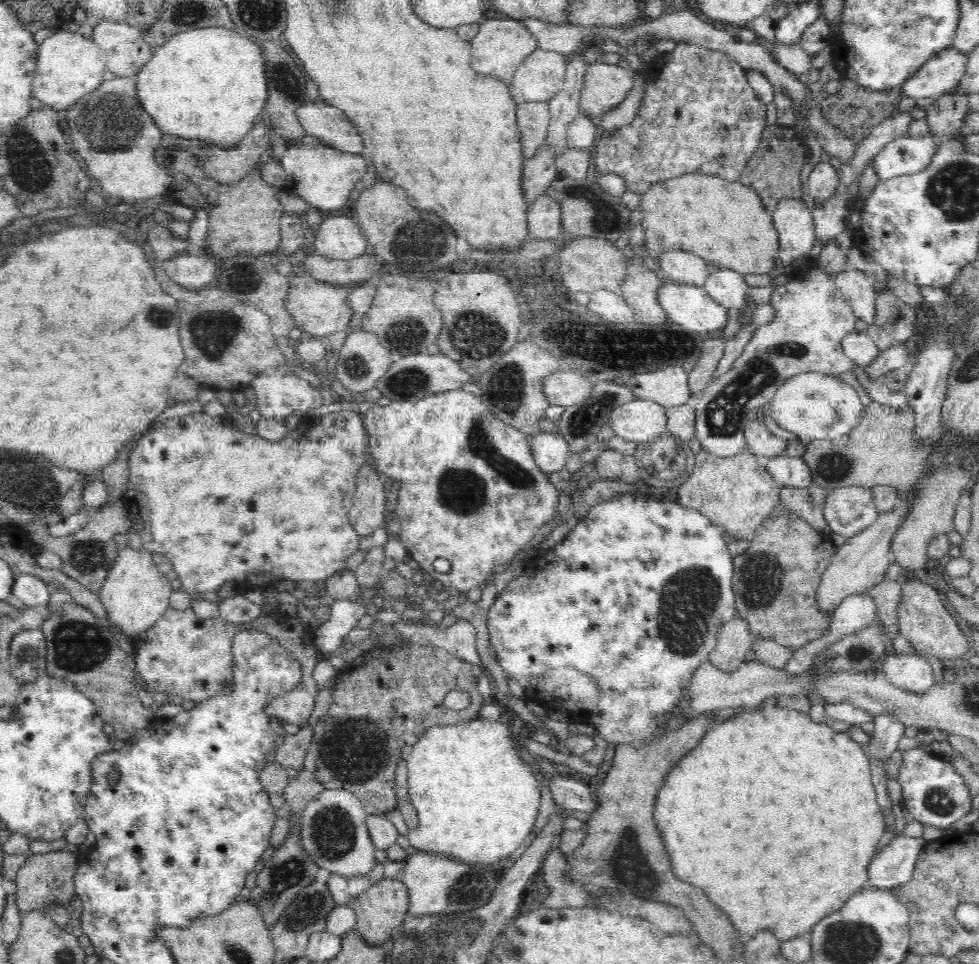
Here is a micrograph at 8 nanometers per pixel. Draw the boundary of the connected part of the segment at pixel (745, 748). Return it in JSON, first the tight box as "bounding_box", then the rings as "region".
{"bounding_box":[654,704,886,942],"region":[[[772,704],[763,710],[751,708],[749,712],[733,716],[728,722],[708,730],[702,742],[688,756],[684,756],[667,774],[662,788],[656,794],[654,821],[660,826],[658,831],[664,834],[666,852],[670,854],[674,872],[680,880],[686,880],[702,888],[704,894],[730,916],[732,925],[745,939],[756,936],[764,928],[770,928],[782,942],[798,938],[802,934],[807,935],[816,922],[840,910],[844,906],[844,900],[848,900],[852,894],[868,886],[868,864],[876,856],[878,844],[886,830],[884,816],[880,812],[880,806],[876,804],[874,792],[869,756],[863,744],[852,741],[848,733],[836,732],[832,727],[826,725],[826,722],[812,721],[809,713],[786,707],[780,708]]]}

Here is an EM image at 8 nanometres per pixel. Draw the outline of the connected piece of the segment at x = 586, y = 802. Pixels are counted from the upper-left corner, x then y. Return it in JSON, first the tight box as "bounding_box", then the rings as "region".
{"bounding_box":[549,774,598,814],"region":[[[558,774],[552,777],[549,786],[554,804],[558,807],[588,814],[598,808],[596,796],[590,791],[587,781],[576,781],[572,776]]]}

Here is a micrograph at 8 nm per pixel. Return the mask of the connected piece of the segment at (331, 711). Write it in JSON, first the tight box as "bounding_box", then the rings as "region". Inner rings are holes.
{"bounding_box":[304,645,486,815],"region":[[[408,645],[407,647],[396,647],[396,646],[388,646],[388,647],[374,647],[373,649],[367,650],[363,652],[359,657],[355,657],[355,660],[349,663],[344,669],[338,672],[337,679],[334,680],[336,682],[336,686],[334,686],[333,691],[333,702],[328,708],[328,711],[320,718],[318,723],[313,726],[313,738],[310,744],[310,748],[308,748],[306,752],[306,758],[304,760],[304,768],[310,772],[315,779],[322,784],[323,788],[326,789],[344,789],[348,792],[356,795],[360,801],[362,801],[362,805],[364,805],[364,810],[370,814],[378,814],[384,815],[386,811],[392,810],[396,807],[396,769],[398,760],[401,759],[401,750],[405,746],[413,746],[420,740],[420,735],[423,735],[428,727],[436,726],[436,725],[451,725],[452,723],[467,721],[470,719],[476,719],[478,717],[478,713],[480,712],[480,708],[484,706],[484,700],[482,696],[479,696],[477,692],[477,681],[478,678],[485,674],[486,671],[482,666],[472,664],[471,662],[465,661],[456,655],[450,654],[448,651],[443,648],[431,645]],[[464,684],[466,684],[466,691],[472,696],[472,700],[470,704],[468,704],[468,708],[464,708],[464,710],[432,710],[432,714],[410,714],[410,712],[406,712],[406,708],[410,708],[410,706],[404,706],[406,702],[400,702],[400,700],[404,700],[404,698],[412,698],[412,704],[420,704],[420,698],[424,698],[424,700],[428,700],[428,698],[432,698],[432,702],[436,704],[440,704],[442,702],[442,694],[444,692],[448,692],[451,690],[464,690]]]}

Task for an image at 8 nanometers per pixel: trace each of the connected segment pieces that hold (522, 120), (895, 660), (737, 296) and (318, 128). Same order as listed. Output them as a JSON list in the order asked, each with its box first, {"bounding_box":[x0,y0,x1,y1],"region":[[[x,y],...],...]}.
[{"bounding_box":[515,101,551,162],"region":[[[528,101],[517,105],[515,116],[520,132],[523,162],[534,157],[536,150],[544,143],[551,122],[548,104],[549,101]]]},{"bounding_box":[881,654,935,694],"region":[[[890,654],[881,666],[888,682],[908,692],[922,694],[935,683],[932,665],[922,654]]]},{"bounding_box":[702,266,750,310],"region":[[[719,266],[717,271],[708,275],[702,287],[714,301],[728,310],[745,307],[750,290],[743,274]]]},{"bounding_box":[297,99,365,154],"region":[[[324,99],[306,101],[297,110],[307,135],[317,136],[328,146],[352,154],[365,154],[363,138],[353,128],[342,109],[324,103]]]}]

